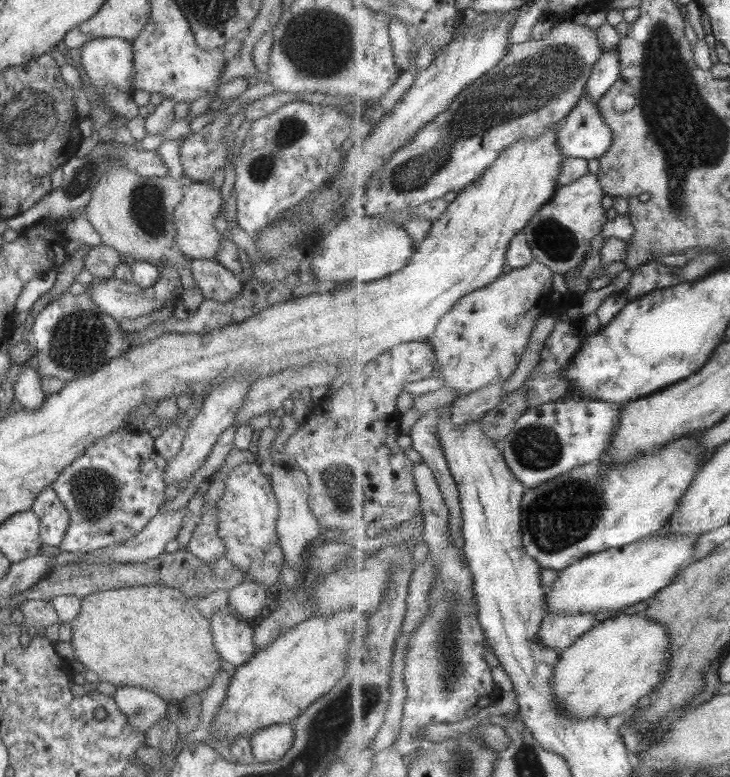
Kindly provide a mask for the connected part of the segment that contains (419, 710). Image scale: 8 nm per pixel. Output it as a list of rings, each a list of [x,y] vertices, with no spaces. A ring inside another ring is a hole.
[[[424,462],[415,466],[415,478],[417,490],[422,499],[422,514],[424,514],[424,541],[427,546],[436,554],[437,573],[430,596],[432,606],[429,616],[425,617],[423,625],[418,626],[416,632],[412,634],[408,657],[405,658],[405,682],[408,690],[408,697],[405,703],[404,718],[402,719],[402,729],[399,738],[392,746],[399,754],[410,755],[418,749],[424,747],[421,743],[421,728],[429,724],[443,724],[459,722],[471,716],[475,716],[481,708],[493,704],[495,696],[499,692],[491,666],[484,657],[487,649],[488,638],[485,636],[480,619],[478,618],[477,603],[475,603],[474,582],[472,568],[467,564],[463,548],[459,550],[453,545],[453,538],[450,538],[449,519],[451,514],[444,500],[444,495],[440,490],[435,472],[431,470],[429,464]]]

